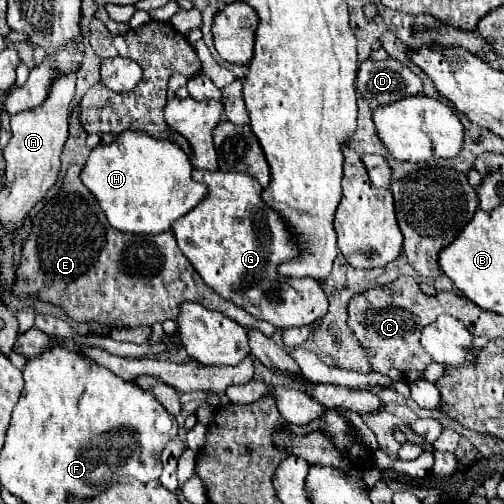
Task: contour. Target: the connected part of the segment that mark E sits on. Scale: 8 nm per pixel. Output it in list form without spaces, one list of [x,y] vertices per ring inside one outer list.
[[[70,165],[62,183],[62,191],[58,191],[50,201],[46,201],[46,205],[38,211],[38,215],[32,221],[32,231],[22,247],[22,261],[16,269],[16,279],[12,285],[12,293],[18,299],[34,297],[64,309],[68,319],[76,323],[96,321],[108,327],[152,327],[154,323],[174,319],[178,315],[180,303],[196,301],[206,305],[208,309],[224,313],[226,317],[234,319],[244,327],[260,329],[268,337],[272,337],[278,331],[276,325],[254,319],[242,307],[236,307],[232,301],[226,301],[214,289],[210,289],[198,277],[190,261],[182,255],[170,231],[158,235],[130,235],[112,229],[102,209],[98,207],[94,195],[80,181],[80,171],[80,165]]]

